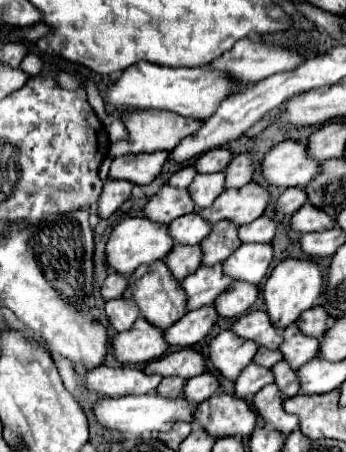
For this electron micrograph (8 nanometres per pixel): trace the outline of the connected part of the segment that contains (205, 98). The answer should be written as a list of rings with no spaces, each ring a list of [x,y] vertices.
[[[139,61],[125,69],[123,75],[109,85],[105,103],[119,111],[135,111],[135,109],[163,109],[173,111],[183,117],[207,119],[215,113],[217,105],[233,91],[231,79],[225,73],[217,73],[211,69],[167,69],[161,65],[151,65],[147,61]]]

